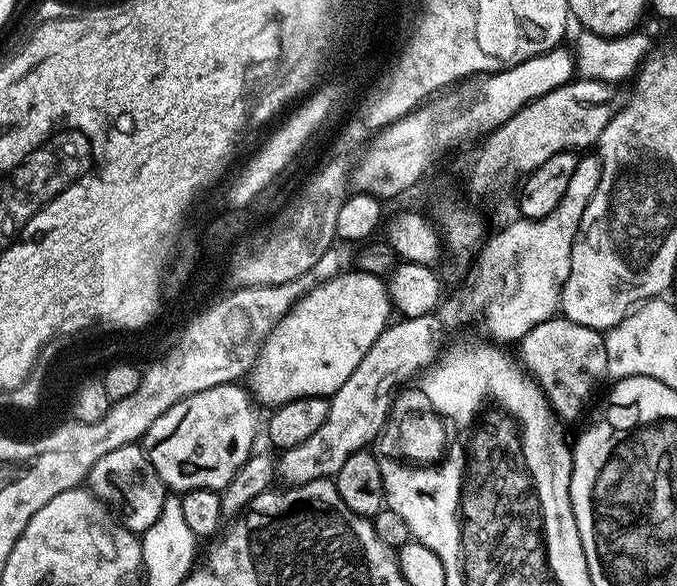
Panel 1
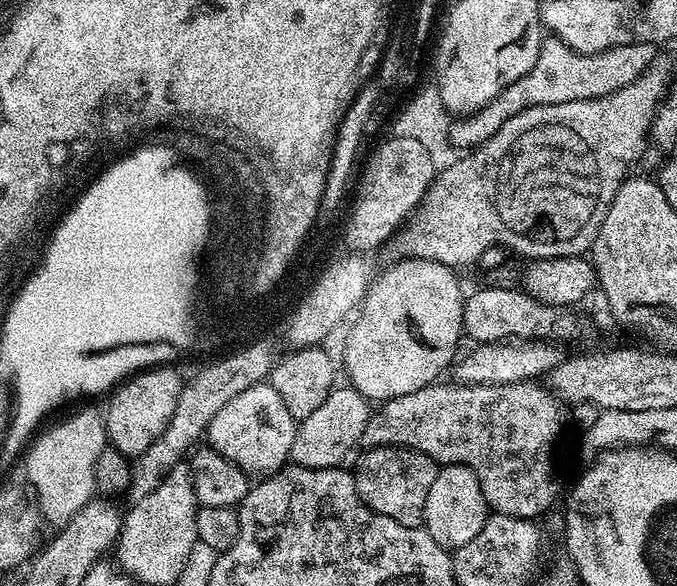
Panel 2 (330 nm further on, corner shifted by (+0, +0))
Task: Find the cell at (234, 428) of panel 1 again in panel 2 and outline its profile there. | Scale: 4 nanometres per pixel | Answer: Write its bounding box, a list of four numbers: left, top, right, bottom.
[206,382,297,476]

